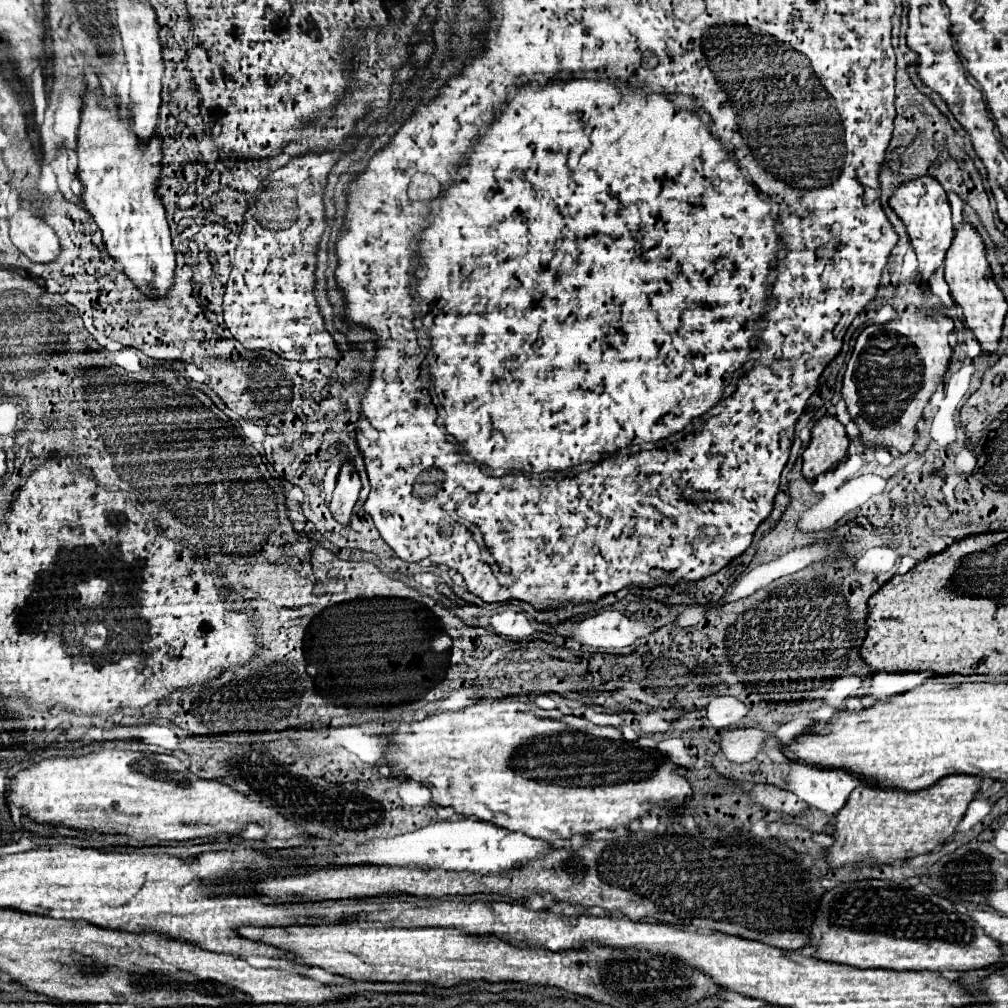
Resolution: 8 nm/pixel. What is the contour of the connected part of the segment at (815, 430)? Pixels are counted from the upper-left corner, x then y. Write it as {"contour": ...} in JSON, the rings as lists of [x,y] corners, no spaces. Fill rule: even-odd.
{"contour":[[[824,414],[822,418],[814,420],[810,430],[812,440],[802,454],[802,472],[806,478],[814,480],[818,474],[828,472],[846,456],[850,440],[846,436],[844,424],[832,414]]]}

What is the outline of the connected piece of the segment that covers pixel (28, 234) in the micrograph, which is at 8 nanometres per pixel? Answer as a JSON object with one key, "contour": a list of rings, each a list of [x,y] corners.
{"contour":[[[18,206],[18,210],[8,218],[8,224],[10,224],[10,238],[12,238],[14,246],[20,248],[32,262],[50,262],[50,260],[54,260],[58,256],[60,244],[58,244],[56,232],[42,218],[34,216],[30,212],[30,208]]]}

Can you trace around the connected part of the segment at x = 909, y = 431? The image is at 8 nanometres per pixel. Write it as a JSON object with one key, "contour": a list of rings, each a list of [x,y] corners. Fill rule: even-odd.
{"contour":[[[908,306],[896,320],[872,324],[856,338],[844,374],[842,398],[866,446],[896,448],[898,452],[912,448],[916,422],[932,392],[942,382],[952,356],[946,338],[952,328],[952,318],[940,312],[926,314],[916,306]]]}

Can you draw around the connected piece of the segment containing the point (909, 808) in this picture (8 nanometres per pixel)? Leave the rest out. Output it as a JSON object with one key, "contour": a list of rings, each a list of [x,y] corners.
{"contour":[[[946,776],[926,790],[898,790],[882,788],[870,782],[862,782],[834,816],[832,846],[826,848],[826,862],[830,868],[848,864],[872,862],[878,866],[892,864],[896,860],[910,860],[920,854],[932,852],[954,834],[956,824],[962,820],[968,802],[980,788],[980,778],[974,776]]]}

